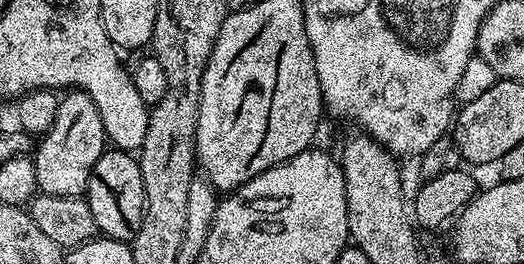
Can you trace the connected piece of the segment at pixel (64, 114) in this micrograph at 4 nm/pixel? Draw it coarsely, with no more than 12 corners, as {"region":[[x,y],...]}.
{"region":[[60,96],[34,148],[37,189],[84,196],[106,150],[94,98]]}

